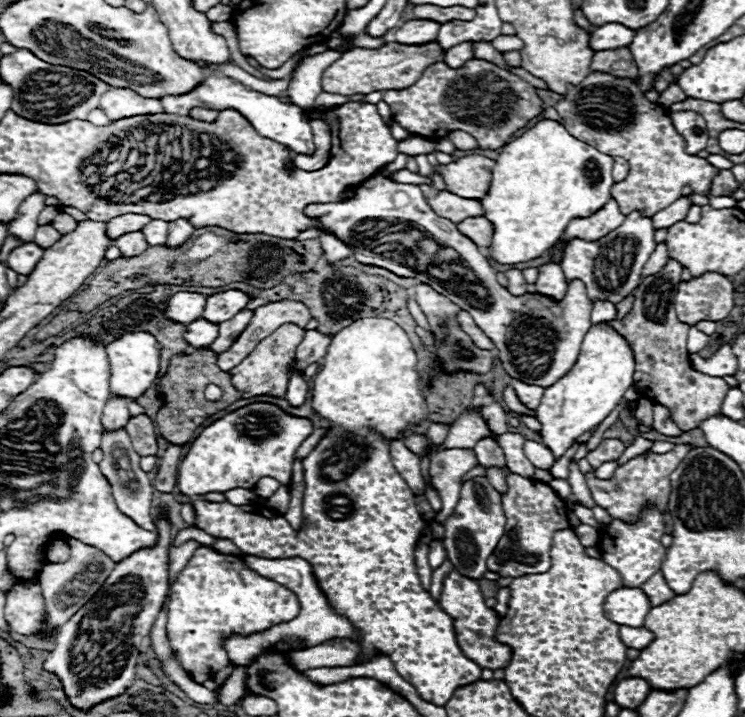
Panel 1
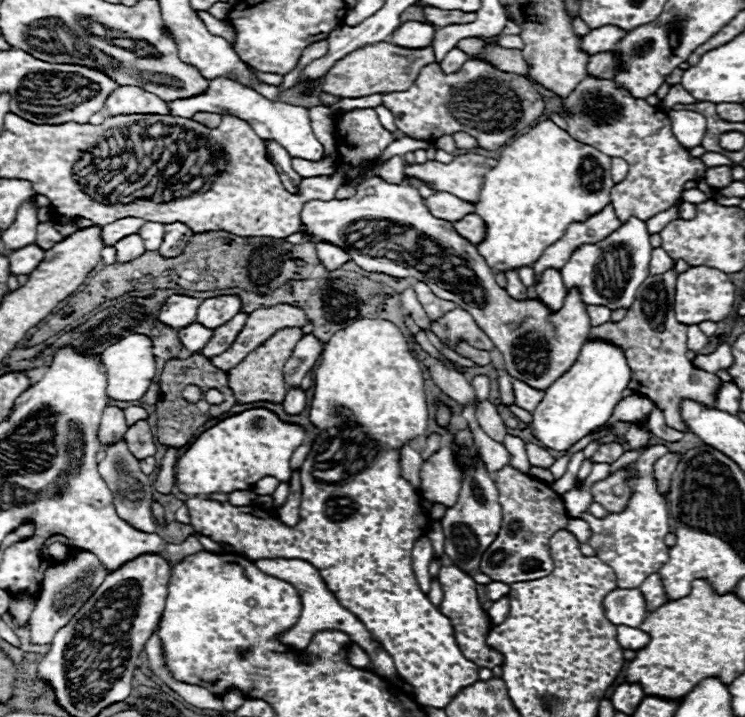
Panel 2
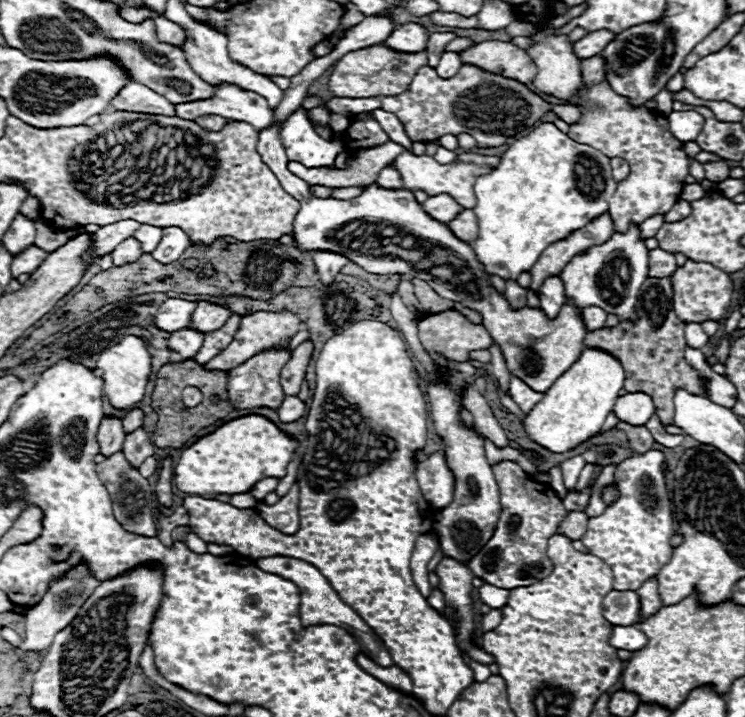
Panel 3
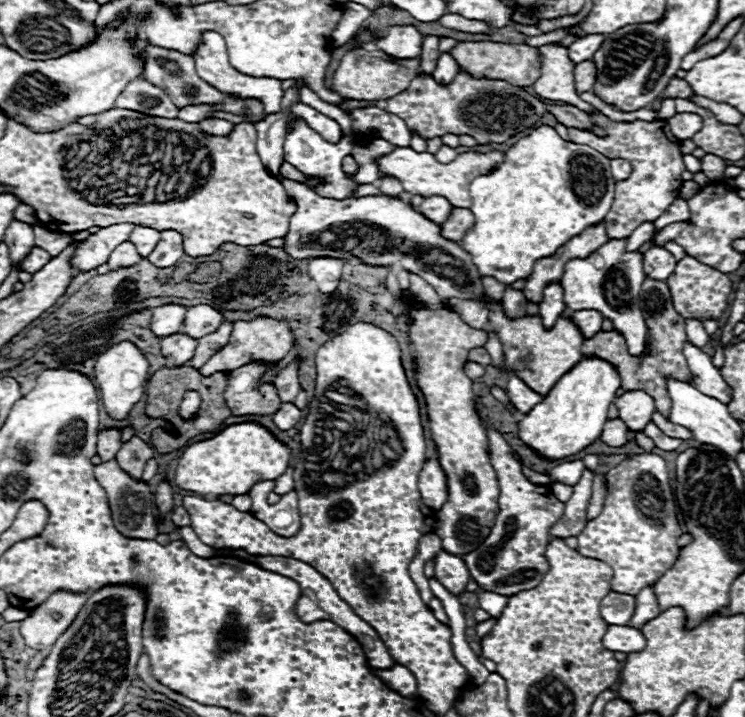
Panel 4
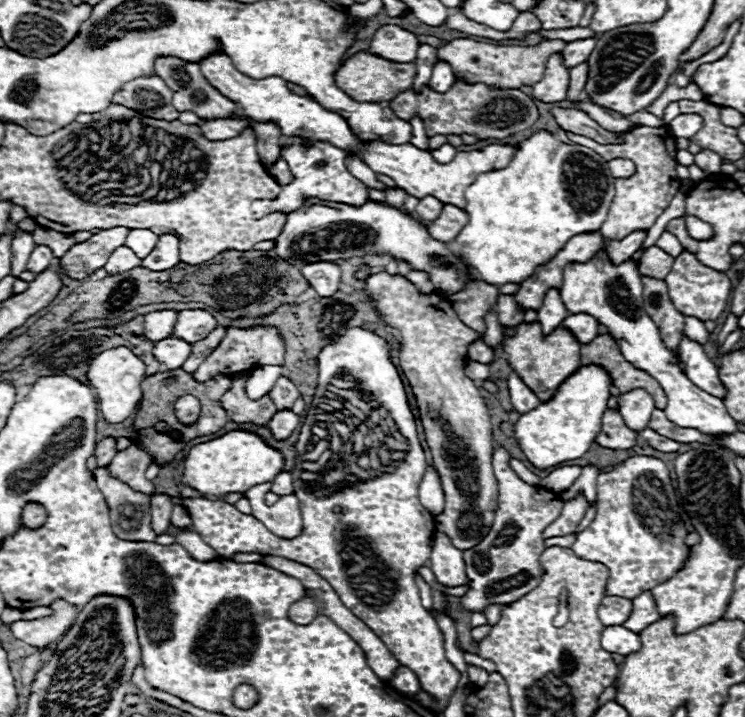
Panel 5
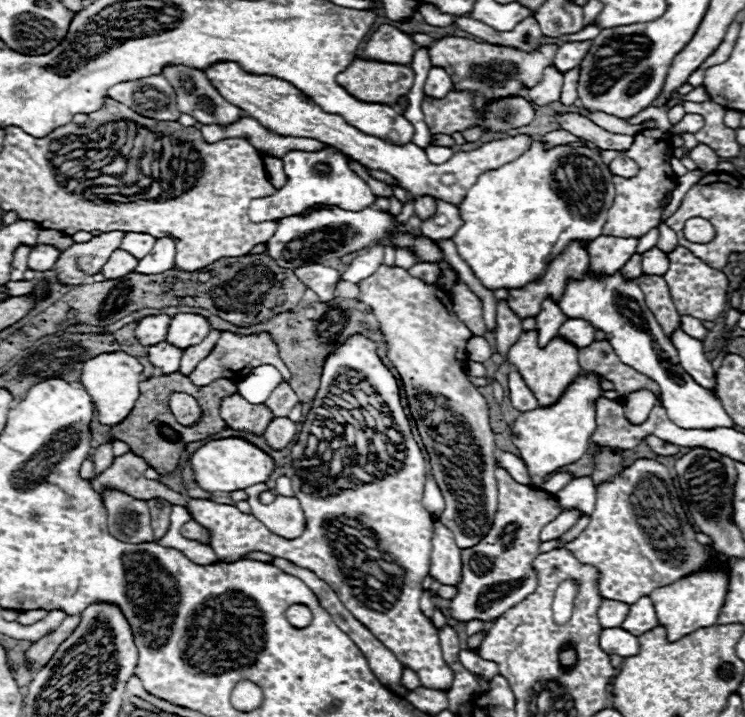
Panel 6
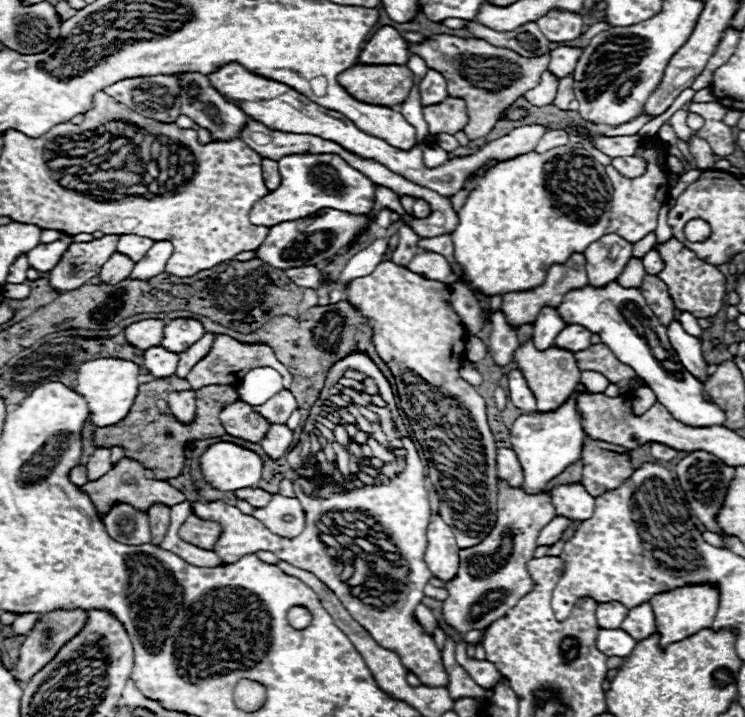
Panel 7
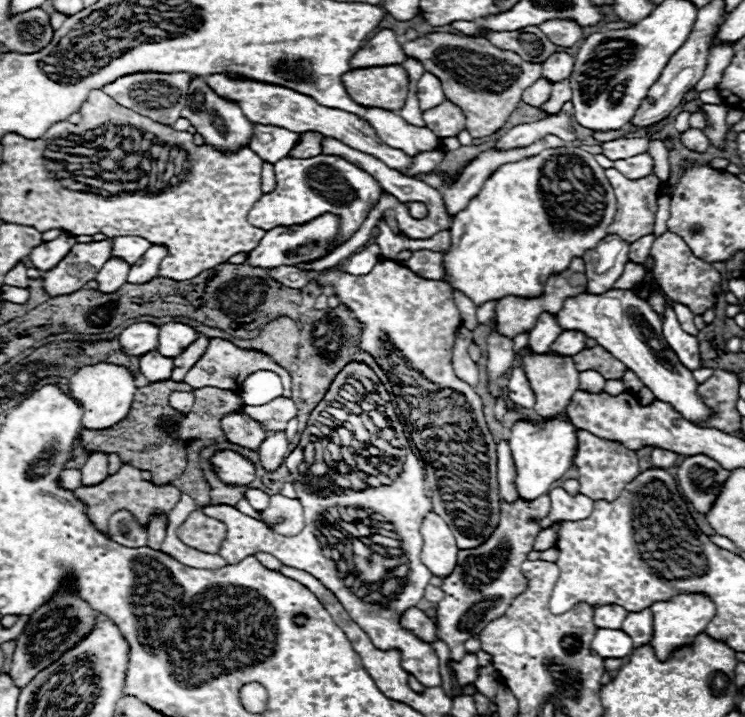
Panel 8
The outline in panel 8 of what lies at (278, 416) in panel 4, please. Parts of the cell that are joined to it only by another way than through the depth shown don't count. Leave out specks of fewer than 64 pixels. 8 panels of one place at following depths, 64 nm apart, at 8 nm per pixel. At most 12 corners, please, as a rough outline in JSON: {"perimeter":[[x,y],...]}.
{"perimeter":[[270,434],[258,448],[264,470],[288,456],[286,434]]}

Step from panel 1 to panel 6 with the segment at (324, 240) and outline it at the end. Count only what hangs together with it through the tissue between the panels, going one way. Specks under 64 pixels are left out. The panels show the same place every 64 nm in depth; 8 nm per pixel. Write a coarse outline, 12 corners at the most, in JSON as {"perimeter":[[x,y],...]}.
{"perimeter":[[322,264],[296,268],[300,282],[318,298],[334,298],[338,270]]}

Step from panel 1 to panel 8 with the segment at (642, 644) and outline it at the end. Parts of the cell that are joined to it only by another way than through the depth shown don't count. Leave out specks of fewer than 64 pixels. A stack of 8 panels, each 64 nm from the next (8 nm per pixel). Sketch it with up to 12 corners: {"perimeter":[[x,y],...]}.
{"perimeter":[[598,628],[590,648],[602,658],[624,658],[632,640],[622,630]]}

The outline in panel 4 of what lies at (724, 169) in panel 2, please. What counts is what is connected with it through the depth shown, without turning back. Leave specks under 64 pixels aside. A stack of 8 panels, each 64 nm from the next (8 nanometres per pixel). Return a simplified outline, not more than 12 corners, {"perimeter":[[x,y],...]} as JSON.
{"perimeter":[[714,154],[700,158],[700,168],[710,180],[724,176],[726,162]]}

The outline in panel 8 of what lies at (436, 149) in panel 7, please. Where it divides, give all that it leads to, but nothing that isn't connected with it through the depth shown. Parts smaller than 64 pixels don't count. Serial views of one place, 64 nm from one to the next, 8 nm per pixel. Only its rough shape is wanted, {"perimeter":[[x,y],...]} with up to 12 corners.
{"perimeter":[[442,152],[414,156],[404,176],[432,172],[444,158]]}

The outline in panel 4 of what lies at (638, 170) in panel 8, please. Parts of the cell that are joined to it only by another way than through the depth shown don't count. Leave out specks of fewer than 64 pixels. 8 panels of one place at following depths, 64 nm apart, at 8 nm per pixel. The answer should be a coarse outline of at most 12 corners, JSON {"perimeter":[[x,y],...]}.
{"perimeter":[[622,158],[610,160],[610,170],[616,180],[626,180],[632,166]]}

